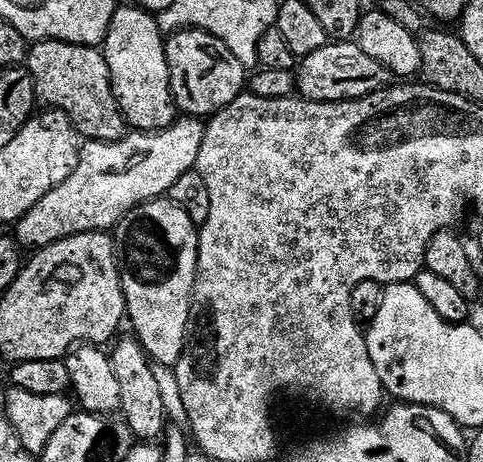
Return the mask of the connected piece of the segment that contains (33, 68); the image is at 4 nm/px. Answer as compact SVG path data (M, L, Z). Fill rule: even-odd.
M55 39L35 42L28 51L28 67L34 76L34 93L39 100L46 102L47 108L63 111L74 123L83 140L96 143L115 143L128 133L128 124L122 115L120 105L110 84L110 70L105 54L98 47L85 47L75 43L65 43Z

